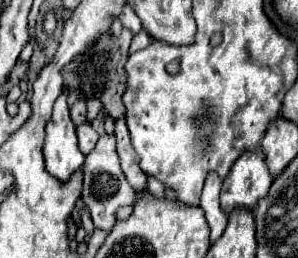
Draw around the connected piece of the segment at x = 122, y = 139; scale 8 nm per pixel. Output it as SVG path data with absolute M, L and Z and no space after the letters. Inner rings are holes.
M124 118L116 120L116 148L118 148L118 156L120 156L122 170L124 170L126 178L130 180L130 184L136 190L144 190L148 178L138 166L140 158L136 158L136 150L134 150L132 142L130 142L130 134L128 134L128 126L126 126Z

